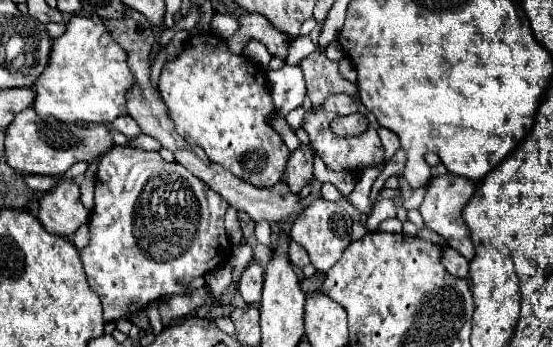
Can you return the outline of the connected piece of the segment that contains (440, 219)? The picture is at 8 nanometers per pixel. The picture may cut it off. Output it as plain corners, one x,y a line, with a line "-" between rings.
445,174
445,176
439,176
439,178
431,178
427,194
425,194
425,200
423,200
421,208
419,208
419,212
423,216
423,222
425,222
425,228
435,230
437,234
441,234
447,240
447,244
451,248
459,250
467,260
473,258
473,246
471,246
469,230
463,224
461,210
469,202
473,190
475,190
475,182
473,180
467,180
467,178
461,178
461,176
455,176
455,174

